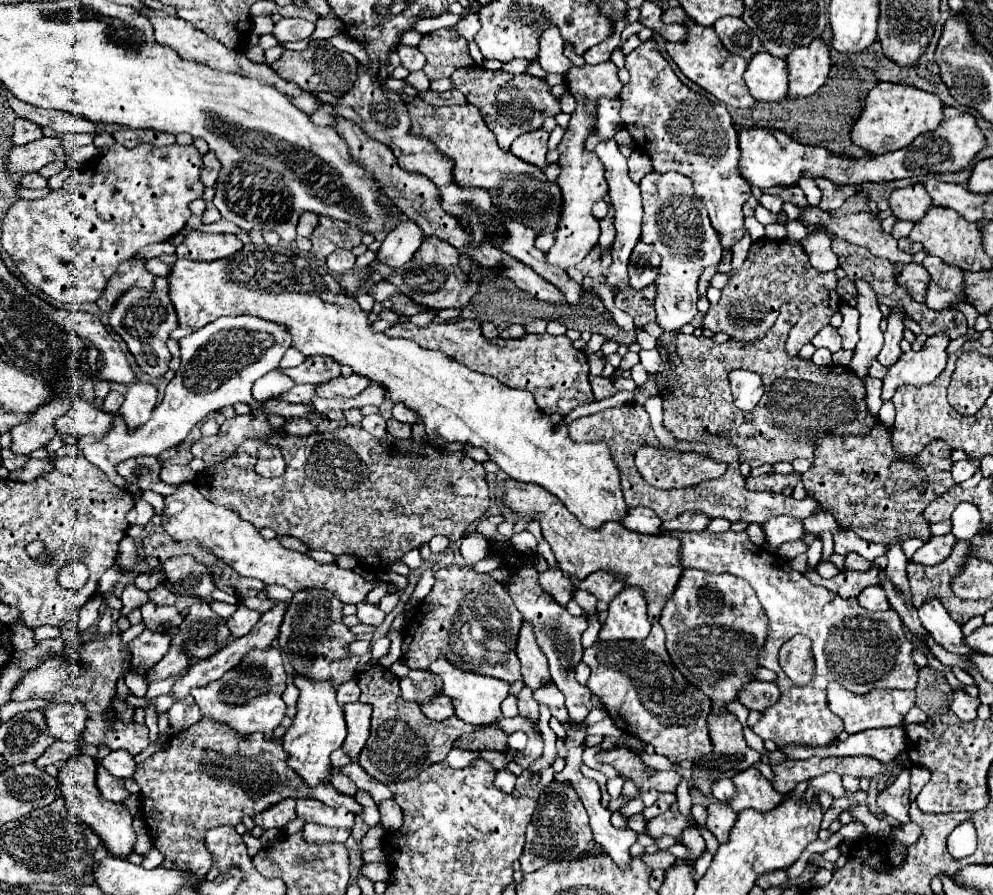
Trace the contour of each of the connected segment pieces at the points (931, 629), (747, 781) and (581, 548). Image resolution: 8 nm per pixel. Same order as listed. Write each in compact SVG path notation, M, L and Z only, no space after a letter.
M929 600L923 608L919 608L919 620L923 628L933 636L933 640L937 640L937 644L941 644L947 652L965 656L969 660L971 648L967 648L965 644L961 626L951 620L939 600Z
M747 768L745 772L733 776L733 784L737 788L737 796L729 800L729 806L735 812L741 812L745 808L767 812L769 808L775 808L785 798L783 794L775 792L771 782L755 768Z
M511 478L505 480L503 506L519 518L537 520L541 524L541 534L549 542L551 552L565 574L571 576L571 564L601 564L601 570L615 574L623 582L631 582L631 586L643 588L649 608L657 616L661 614L663 604L673 594L683 572L679 564L681 542L671 538L669 532L663 532L659 536L645 536L623 528L617 522L603 524L603 528L595 532L587 530L577 518L573 518L573 514L561 504L561 500L557 500L557 496L549 496L549 492L545 492L545 488L537 484L525 484Z

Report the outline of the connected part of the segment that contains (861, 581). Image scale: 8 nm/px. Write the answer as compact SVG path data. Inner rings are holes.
M871 566L869 572L839 572L837 576L829 578L829 580L823 580L815 568L813 570L807 570L805 576L817 584L817 586L825 586L827 590L831 590L833 594L841 596L841 598L857 598L867 586L875 586L879 584L879 568L877 566Z

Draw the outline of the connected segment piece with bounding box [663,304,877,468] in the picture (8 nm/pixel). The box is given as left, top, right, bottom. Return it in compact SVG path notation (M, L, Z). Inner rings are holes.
M785 304L785 306L781 308L781 312L779 312L777 322L769 328L767 336L761 338L761 340L757 340L757 342L735 342L735 340L727 340L727 342L723 342L723 344L715 344L713 340L703 338L703 336L697 338L697 336L693 336L693 334L679 334L677 340L675 340L675 350L677 350L677 356L679 356L679 360L681 360L681 366L677 366L677 370L675 370L677 380L673 382L673 396L665 396L665 400L663 400L663 410L665 410L663 426L665 426L669 432L673 432L673 436L677 436L677 438L723 438L723 440L729 440L731 444L737 444L737 446L739 446L739 450L741 450L741 462L747 462L751 468L757 468L757 466L761 466L761 464L793 462L795 458L813 460L813 446L815 446L813 442L815 442L817 438L825 436L825 434L867 436L867 434L871 432L871 428L875 426L877 418L871 416L869 410L867 410L867 404L865 404L865 386L863 386L863 382L861 382L861 380L859 380L849 368L843 368L843 366L821 368L821 366L815 366L813 362L805 362L805 360L801 360L799 356L793 356L793 358L791 358L791 356L785 352L787 334L789 334L789 330L793 328L793 324L797 324L799 316L801 316L801 314L799 314L799 310L797 310L795 304ZM735 368L743 368L743 370L753 370L753 372L757 372L757 374L761 376L763 384L765 384L765 394L763 394L761 402L759 402L757 408L755 408L753 412L749 412L749 414L739 414L739 410L737 410L735 406L719 406L719 404L723 404L723 378L727 378L727 374L729 374L731 370L735 370Z

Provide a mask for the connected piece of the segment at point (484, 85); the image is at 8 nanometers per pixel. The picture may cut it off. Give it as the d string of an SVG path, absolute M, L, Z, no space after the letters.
M469 66L455 70L451 74L451 82L459 92L465 94L469 104L481 110L485 124L489 124L489 130L495 134L497 144L501 144L501 148L505 150L509 150L511 142L517 136L541 128L547 116L557 116L561 112L559 100L551 94L551 86L545 80L529 74L509 74L503 70L493 72L481 66Z

